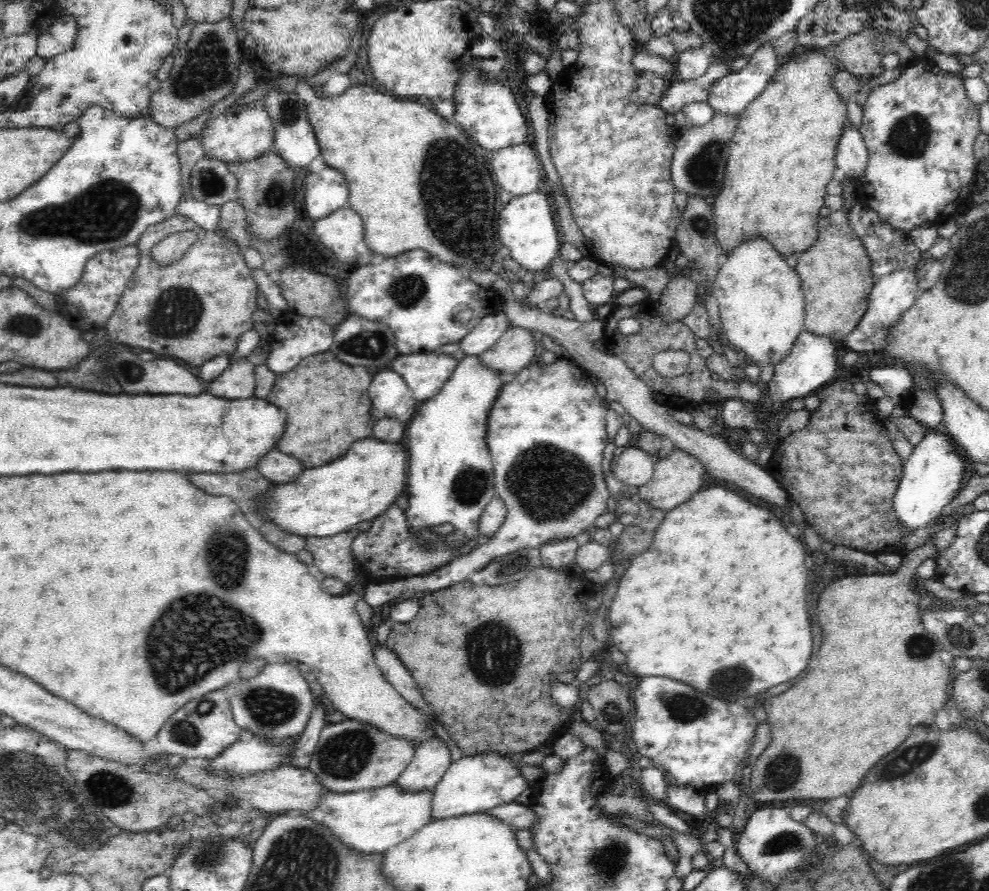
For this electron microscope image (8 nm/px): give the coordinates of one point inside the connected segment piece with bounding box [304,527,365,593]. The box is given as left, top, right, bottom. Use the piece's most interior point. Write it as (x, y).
(333, 555)

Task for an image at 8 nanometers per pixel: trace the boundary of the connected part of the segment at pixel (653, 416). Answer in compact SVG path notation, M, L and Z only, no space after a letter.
M502 298L500 312L507 317L507 322L512 326L520 326L533 332L542 333L549 337L556 344L564 346L570 353L570 358L578 363L584 370L591 370L604 384L608 394L606 396L607 404L617 402L622 405L625 412L630 415L632 420L636 420L644 432L657 434L664 440L664 444L671 444L686 454L690 454L701 464L703 470L710 476L718 480L728 480L738 486L748 490L754 496L764 498L766 502L773 502L786 506L786 496L780 484L776 482L772 475L768 474L765 468L756 465L746 459L745 456L738 455L734 449L728 445L725 434L710 433L708 430L701 431L694 426L684 425L674 418L666 407L658 401L657 396L651 393L646 383L642 382L627 367L627 364L614 355L605 355L598 349L592 349L591 342L597 339L604 339L604 321L594 320L588 324L579 321L566 320L563 317L553 317L550 313L542 313L538 308L526 306L521 299Z

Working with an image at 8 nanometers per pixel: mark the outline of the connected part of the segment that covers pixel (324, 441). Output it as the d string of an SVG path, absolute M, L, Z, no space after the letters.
M331 350L308 356L294 370L277 374L267 402L286 410L288 422L282 442L275 448L296 456L309 469L336 460L354 440L370 437L375 423L368 398L370 380L372 376L364 366L348 366L336 360Z

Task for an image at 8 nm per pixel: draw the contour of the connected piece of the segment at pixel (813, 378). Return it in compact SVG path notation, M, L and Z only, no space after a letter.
M805 328L798 334L797 340L782 362L776 364L776 374L768 386L768 398L772 400L772 408L776 414L786 410L784 406L792 398L803 399L812 395L824 384L830 382L838 370L838 343L832 343L823 336L811 335Z

